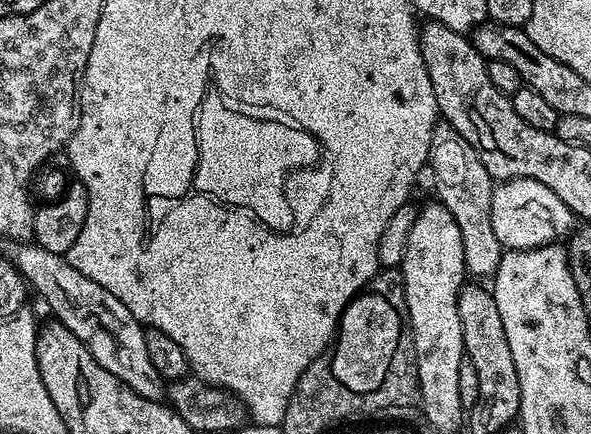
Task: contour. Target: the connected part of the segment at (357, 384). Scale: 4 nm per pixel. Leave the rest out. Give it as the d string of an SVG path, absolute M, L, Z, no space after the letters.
M351 301L339 317L339 328L330 354L332 363L338 365L329 371L334 384L346 389L351 395L366 395L383 388L393 364L392 349L400 344L404 333L404 329L381 329L375 323L373 313L361 313L361 307L353 307Z

